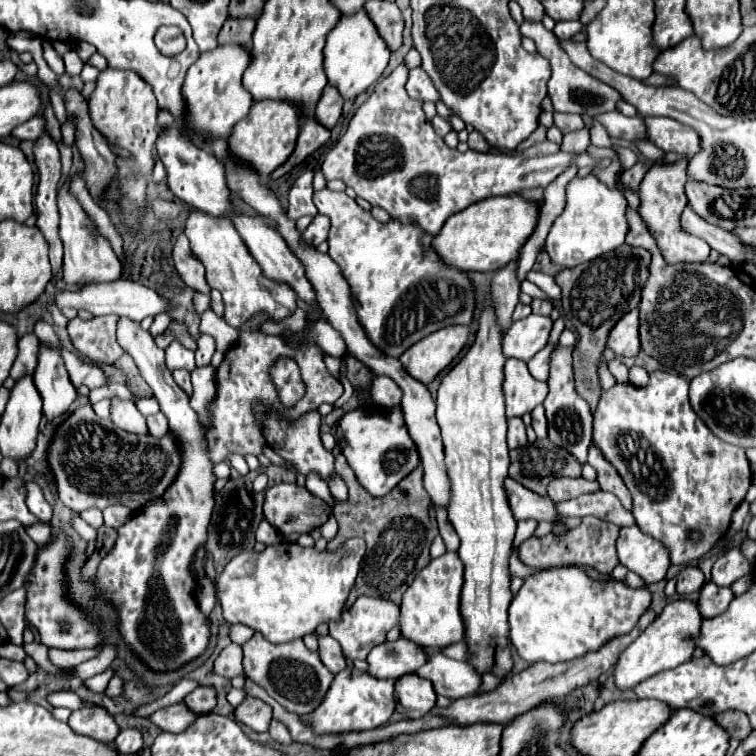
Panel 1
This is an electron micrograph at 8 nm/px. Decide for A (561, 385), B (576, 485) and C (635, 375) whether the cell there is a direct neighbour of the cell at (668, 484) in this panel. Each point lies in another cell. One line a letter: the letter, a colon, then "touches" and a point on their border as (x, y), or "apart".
A: touches (592, 427)
B: apart
C: touches (639, 386)

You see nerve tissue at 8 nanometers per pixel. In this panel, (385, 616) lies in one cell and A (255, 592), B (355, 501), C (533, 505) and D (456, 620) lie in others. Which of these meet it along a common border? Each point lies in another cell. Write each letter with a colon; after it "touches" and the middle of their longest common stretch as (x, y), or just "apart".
A: touches (339, 620)
B: touches (373, 597)
C: apart
D: touches (399, 615)

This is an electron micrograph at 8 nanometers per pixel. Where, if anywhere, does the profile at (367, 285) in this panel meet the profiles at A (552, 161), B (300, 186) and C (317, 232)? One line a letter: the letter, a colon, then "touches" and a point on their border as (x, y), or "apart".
A: touches (413, 222)
B: touches (314, 203)
C: touches (327, 221)

